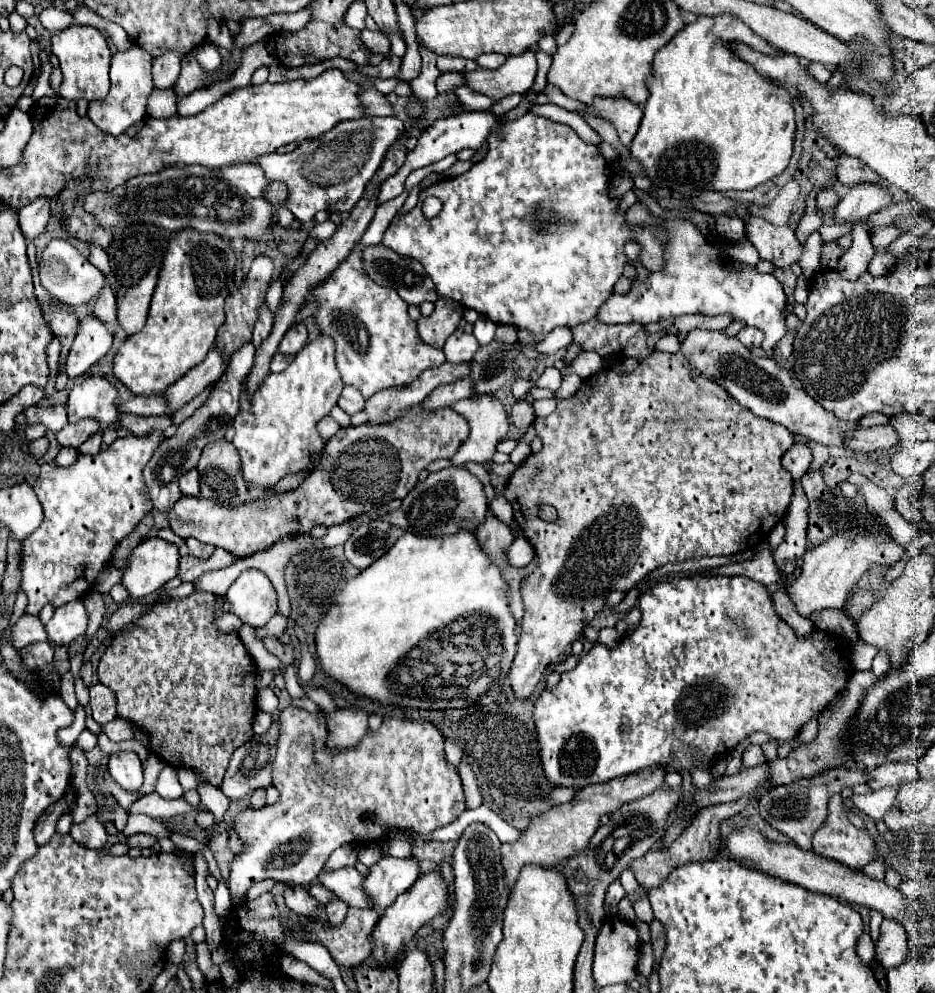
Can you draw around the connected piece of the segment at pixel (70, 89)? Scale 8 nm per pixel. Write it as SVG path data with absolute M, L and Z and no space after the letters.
M70 26L52 36L52 54L56 54L62 70L62 84L58 94L70 100L100 100L108 94L108 68L110 68L110 48L106 38L92 26Z

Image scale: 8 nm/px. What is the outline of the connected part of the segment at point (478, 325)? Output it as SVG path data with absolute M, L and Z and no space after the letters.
M480 316L480 318L473 325L472 334L481 346L486 345L494 339L497 326L498 325L492 322L489 318Z

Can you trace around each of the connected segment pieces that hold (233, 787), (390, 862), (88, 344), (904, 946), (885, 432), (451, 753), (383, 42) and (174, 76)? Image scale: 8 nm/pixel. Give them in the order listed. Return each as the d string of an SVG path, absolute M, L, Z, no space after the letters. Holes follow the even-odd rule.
M272 722L272 732L264 736L252 736L246 744L234 750L228 772L220 784L220 790L230 800L242 800L258 788L272 786L272 762L270 762L270 740L278 736L278 722ZM254 744L262 744L256 746Z
M380 858L368 868L362 880L362 890L366 892L372 908L384 912L398 894L406 892L420 876L418 862L414 858Z
M88 314L80 320L74 344L68 354L66 372L70 378L84 374L92 364L96 364L112 346L112 334L106 324L94 314Z
M884 920L880 926L880 940L876 944L876 958L884 968L900 966L908 956L908 942L904 926Z
M890 424L860 428L858 432L854 432L854 440L850 440L850 444L854 444L854 448L858 448L860 452L874 452L874 450L890 448L896 442L898 442L898 432Z
M452 739L445 740L444 750L447 762L459 770L463 757L462 751L454 744Z
M362 30L362 32L360 32L360 38L362 38L362 42L366 44L366 48L368 48L370 52L384 54L384 56L390 54L390 42L388 42L388 38L386 38L382 32Z
M166 50L152 62L152 78L154 78L154 90L168 90L176 84L180 76L180 64L182 54L176 50Z

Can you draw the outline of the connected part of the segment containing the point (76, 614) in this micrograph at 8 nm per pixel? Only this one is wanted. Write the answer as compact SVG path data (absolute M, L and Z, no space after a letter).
M72 600L56 608L50 622L44 626L48 640L58 646L68 646L76 636L84 634L88 626L88 614L82 600Z

